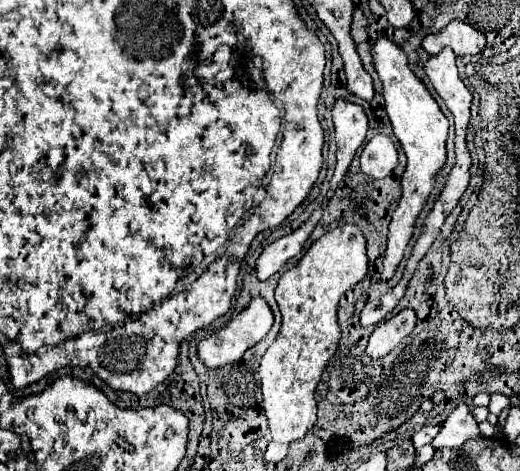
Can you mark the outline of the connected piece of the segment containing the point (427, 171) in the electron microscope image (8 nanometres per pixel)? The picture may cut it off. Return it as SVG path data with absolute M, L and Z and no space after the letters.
M377 38L373 48L373 66L383 82L383 96L385 96L385 110L389 114L389 120L393 124L393 132L401 142L401 148L407 156L407 166L401 176L401 200L399 206L393 214L393 220L389 224L389 234L387 234L387 250L385 250L385 260L383 260L383 280L393 278L399 262L403 260L405 248L409 240L413 238L415 222L425 206L425 202L431 196L431 190L435 188L435 178L445 166L447 160L447 132L449 132L449 122L445 114L441 112L439 104L435 98L429 94L425 84L409 70L407 66L407 56L405 52L391 42L389 38Z

